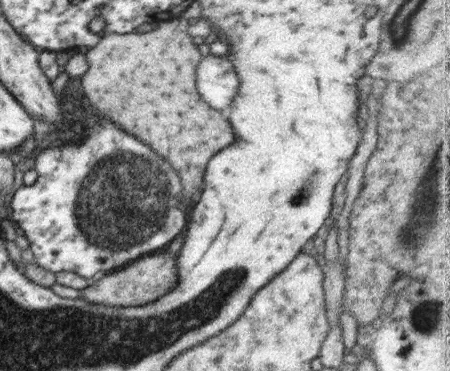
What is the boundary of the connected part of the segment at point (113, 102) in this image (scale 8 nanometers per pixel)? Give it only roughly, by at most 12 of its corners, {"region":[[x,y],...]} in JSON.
{"region":[[178,18],[106,34],[92,106],[178,172],[184,196],[234,142],[196,90]]}

